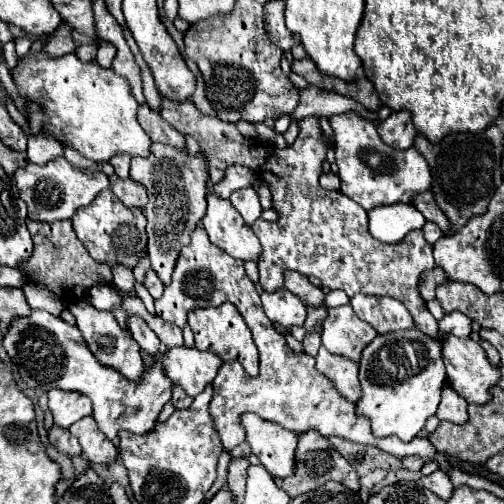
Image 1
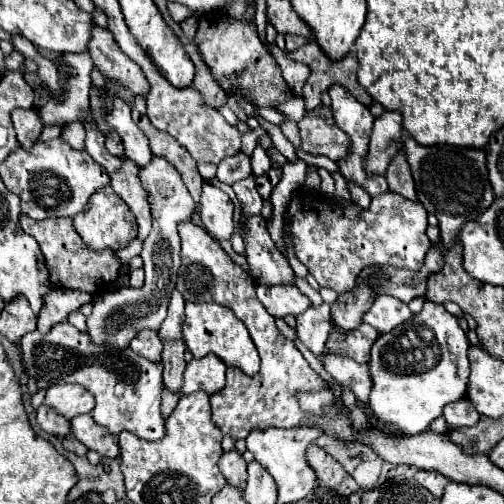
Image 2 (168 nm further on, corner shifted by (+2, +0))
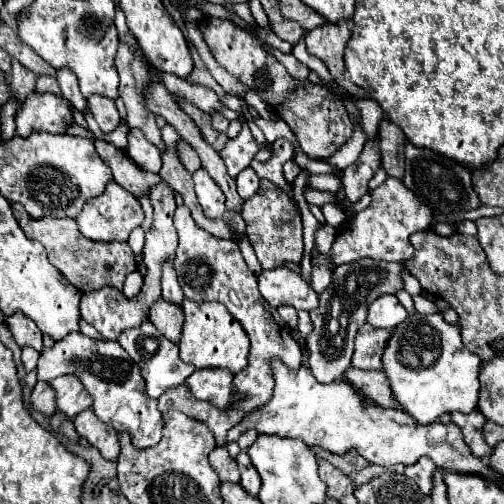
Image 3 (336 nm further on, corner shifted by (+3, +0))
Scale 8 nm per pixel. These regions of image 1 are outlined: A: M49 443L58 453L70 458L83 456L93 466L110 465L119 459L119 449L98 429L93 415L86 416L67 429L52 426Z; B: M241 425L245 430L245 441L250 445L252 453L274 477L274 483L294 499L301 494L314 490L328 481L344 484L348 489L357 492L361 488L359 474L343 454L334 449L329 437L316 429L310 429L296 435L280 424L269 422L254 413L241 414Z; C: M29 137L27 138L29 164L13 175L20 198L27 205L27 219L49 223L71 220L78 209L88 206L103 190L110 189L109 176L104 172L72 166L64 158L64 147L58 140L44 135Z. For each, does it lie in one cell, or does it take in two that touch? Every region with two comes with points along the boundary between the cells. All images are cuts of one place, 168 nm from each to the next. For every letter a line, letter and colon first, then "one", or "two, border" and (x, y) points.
A: two, border (66, 431), (77, 440), (81, 447), (82, 455)
B: two, border (298, 435), (294, 450), (294, 466), (291, 474), (285, 477), (274, 477)
C: two, border (63, 157), (56, 157), (42, 164), (29, 163)

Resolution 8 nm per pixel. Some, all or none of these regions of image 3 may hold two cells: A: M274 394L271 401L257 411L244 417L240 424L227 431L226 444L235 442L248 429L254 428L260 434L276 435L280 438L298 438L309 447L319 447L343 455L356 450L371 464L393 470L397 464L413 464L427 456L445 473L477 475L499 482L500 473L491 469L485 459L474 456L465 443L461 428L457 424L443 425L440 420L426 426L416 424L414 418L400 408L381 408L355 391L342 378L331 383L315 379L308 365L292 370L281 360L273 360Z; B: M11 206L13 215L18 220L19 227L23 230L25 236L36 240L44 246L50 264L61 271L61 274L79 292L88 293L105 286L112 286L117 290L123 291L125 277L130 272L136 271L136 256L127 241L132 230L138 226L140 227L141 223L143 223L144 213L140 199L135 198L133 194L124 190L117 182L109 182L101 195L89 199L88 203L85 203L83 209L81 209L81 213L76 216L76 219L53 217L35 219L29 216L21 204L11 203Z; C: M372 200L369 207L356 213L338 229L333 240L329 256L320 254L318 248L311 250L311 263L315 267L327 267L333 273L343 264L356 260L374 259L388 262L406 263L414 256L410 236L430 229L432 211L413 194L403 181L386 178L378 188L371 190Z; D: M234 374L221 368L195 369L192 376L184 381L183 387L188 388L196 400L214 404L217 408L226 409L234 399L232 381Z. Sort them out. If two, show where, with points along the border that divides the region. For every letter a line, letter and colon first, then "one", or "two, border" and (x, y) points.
A: one
B: two, border (76, 219), (77, 228), (88, 239), (126, 242)
C: one
D: one

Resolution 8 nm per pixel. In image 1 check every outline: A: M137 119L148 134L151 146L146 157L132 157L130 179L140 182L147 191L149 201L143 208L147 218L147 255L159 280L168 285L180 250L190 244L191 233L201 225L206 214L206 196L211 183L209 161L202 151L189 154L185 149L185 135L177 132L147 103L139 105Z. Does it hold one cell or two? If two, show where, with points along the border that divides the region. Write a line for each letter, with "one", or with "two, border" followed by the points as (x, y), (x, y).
A: two, border (151, 143), (161, 142), (184, 149)

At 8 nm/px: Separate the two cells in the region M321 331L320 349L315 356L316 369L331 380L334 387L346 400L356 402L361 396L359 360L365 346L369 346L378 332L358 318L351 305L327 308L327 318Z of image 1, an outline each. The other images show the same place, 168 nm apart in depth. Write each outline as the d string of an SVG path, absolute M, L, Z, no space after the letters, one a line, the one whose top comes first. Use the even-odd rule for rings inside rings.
M351 305L327 308L321 331L321 342L331 354L359 363L362 351L378 332L358 318Z
M320 345L315 356L316 369L331 380L334 387L346 400L356 402L361 396L361 384L359 381L359 363L343 356L331 354Z

